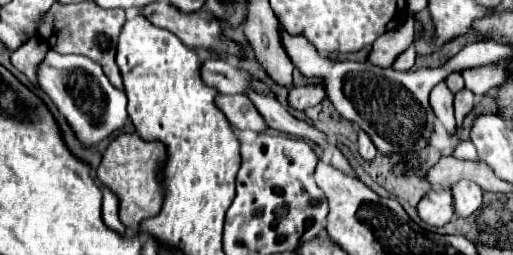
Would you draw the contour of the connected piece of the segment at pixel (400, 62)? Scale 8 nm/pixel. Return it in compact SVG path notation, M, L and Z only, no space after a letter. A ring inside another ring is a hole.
M410 45L406 51L402 51L398 57L396 57L396 61L394 61L394 69L396 71L408 71L408 69L412 69L414 67L414 57L416 57L416 49L414 49L414 45Z

